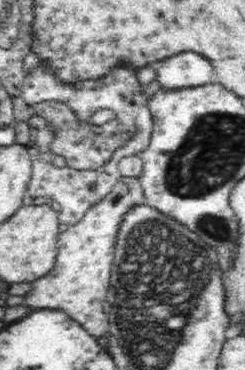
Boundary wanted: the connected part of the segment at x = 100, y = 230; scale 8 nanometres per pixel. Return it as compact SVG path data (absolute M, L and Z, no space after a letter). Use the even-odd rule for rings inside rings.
M120 178L113 191L98 204L92 205L83 219L69 226L59 235L56 263L44 277L31 282L32 291L24 296L27 307L34 309L56 309L69 315L82 325L90 335L108 335L107 313L102 303L106 301L113 266L114 248L118 229L124 214L137 205L146 204L146 196L139 178Z

